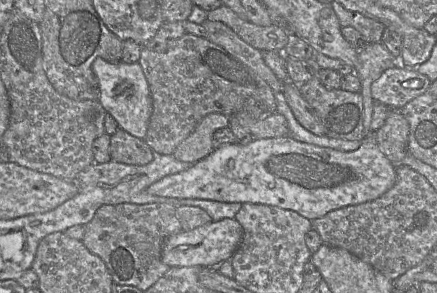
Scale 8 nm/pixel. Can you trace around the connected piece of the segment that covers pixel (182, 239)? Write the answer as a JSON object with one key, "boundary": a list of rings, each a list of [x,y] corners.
{"boundary":[[[235,218],[212,221],[189,231],[180,231],[169,236],[162,247],[162,262],[169,267],[217,267],[230,260],[243,236],[242,226]]]}

